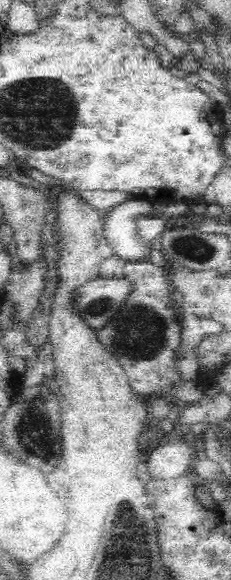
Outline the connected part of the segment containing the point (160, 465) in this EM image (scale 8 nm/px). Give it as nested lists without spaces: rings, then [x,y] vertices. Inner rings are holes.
[[[177,440],[173,444],[159,446],[146,457],[147,473],[155,479],[175,477],[192,466],[192,449],[189,442]]]

